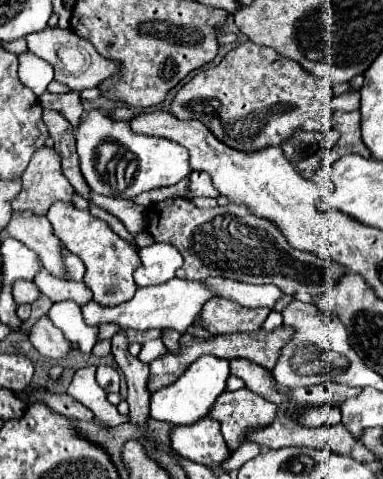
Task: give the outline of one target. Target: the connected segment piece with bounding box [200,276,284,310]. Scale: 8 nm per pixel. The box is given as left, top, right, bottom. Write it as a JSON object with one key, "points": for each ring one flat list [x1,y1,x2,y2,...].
{"points":[[204,278,200,280,204,286,208,286,212,292,216,292,222,298,234,300,236,304,240,302,242,306,247,308,268,308,274,309,274,305,284,292,280,288,276,288,273,284,246,284,244,282,236,282,236,280,228,280,228,278]]}

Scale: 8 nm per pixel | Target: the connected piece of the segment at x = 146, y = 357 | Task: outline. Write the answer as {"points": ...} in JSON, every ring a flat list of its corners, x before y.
{"points":[[158,338,158,340,150,340,150,342,146,342,146,344,142,346,138,358,140,358,144,364,150,364,152,360,162,358,164,354,168,354,168,348,166,348,164,342]]}

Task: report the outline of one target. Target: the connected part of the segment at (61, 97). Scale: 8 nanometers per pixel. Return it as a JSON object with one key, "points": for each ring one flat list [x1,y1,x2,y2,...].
{"points":[[44,92,40,96,40,106,62,112,70,120,70,124,78,124,80,122,80,116,84,112,82,98,80,98,78,92,66,92,66,94,50,94,50,92]]}

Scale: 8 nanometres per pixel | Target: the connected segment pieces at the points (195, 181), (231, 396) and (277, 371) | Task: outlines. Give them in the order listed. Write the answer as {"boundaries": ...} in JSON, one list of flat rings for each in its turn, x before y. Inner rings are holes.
{"boundaries":[[[192,172,192,174,190,174,190,180,188,180,188,192,190,192,190,198,196,198,196,196,218,198,218,196,220,196,220,194,212,188,210,176,208,176,206,172]],[[242,388,236,392,222,392,212,404,208,416,220,422,224,442,230,454,234,454,244,442,250,442,248,436,252,432,274,422,276,404,250,392,248,388]],[[278,360,274,366,274,378,280,388,298,388,298,386,316,386,328,380,328,376,296,376,288,360]]]}

